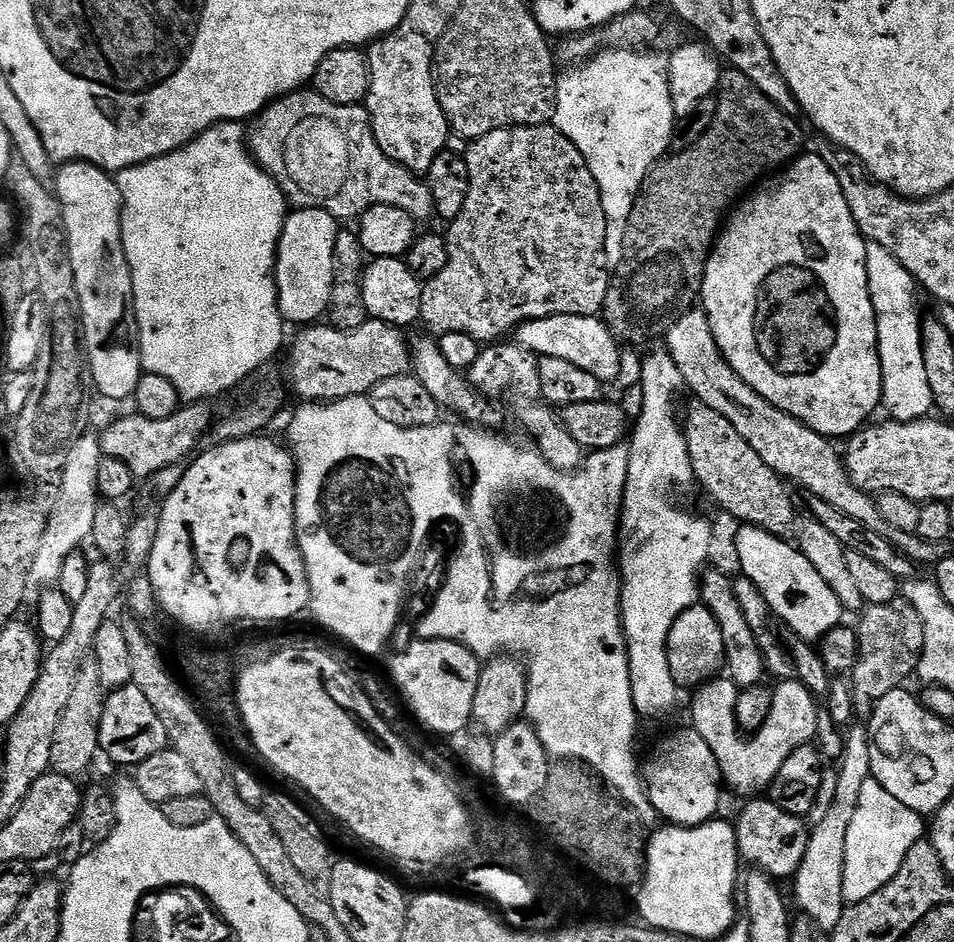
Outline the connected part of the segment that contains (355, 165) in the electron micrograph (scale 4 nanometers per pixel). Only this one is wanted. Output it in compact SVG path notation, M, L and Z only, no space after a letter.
M297 90L280 97L255 117L256 129L249 131L246 143L252 159L273 177L293 209L321 208L341 222L355 221L370 206L398 206L417 222L433 215L432 195L417 173L394 162L378 146L372 133L367 107L359 104L338 106L326 102L314 90Z

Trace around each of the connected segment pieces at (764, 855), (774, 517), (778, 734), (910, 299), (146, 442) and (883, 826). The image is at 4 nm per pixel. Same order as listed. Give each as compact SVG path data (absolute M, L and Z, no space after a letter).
M752 798L745 804L748 805L741 810L740 817L734 820L739 859L773 878L795 877L798 866L802 866L802 858L806 858L810 828L805 817L786 814L786 810L774 806L767 798Z
M699 402L693 405L688 417L683 417L682 427L695 483L701 484L712 495L713 502L722 511L741 520L741 525L761 528L781 538L791 537L794 511L789 485L770 470L762 458L758 458L755 450L750 450L750 442L746 442L746 438L742 438L726 418L722 418L722 414Z
M795 678L777 683L772 693L770 718L766 718L764 725L755 729L749 735L752 737L747 740L744 737L747 735L737 734L735 715L720 716L720 683L719 679L709 680L691 693L690 724L698 734L702 734L706 746L714 750L714 758L718 758L723 783L727 787L729 784L734 791L741 792L744 798L752 798L772 785L778 770L782 770L782 762L786 762L786 758L790 758L794 750L798 750L803 744L812 744L815 741L820 710L818 700Z
M866 243L866 274L878 330L878 354L884 383L883 411L888 411L887 415L893 420L919 420L927 417L934 405L920 353L922 316L916 313L917 285L912 275L884 247L877 244Z
M188 402L173 416L161 420L139 414L124 416L114 421L104 433L99 433L101 453L124 462L137 478L151 478L158 474L158 470L166 470L175 464L183 465L201 447L200 439L211 433L214 423L212 406L208 402Z
M869 778L862 786L862 794L858 798L858 810L854 810L854 818L850 818L850 828L846 830L846 860L844 862L844 899L848 904L857 904L870 894L882 890L894 874L902 866L906 854L910 854L910 846L914 846L925 835L926 820L914 810L902 806L894 794L887 792L878 781Z

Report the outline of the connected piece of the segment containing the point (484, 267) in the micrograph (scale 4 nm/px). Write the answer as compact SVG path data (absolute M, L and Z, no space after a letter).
M551 123L538 126L514 126L494 130L482 138L471 141L467 145L468 152L463 153L464 161L470 170L470 190L466 194L466 206L462 206L462 214L458 214L447 225L446 247L448 261L446 266L434 278L424 284L422 290L422 310L420 320L427 331L432 334L457 332L470 334L470 338L481 342L496 342L507 334L515 333L516 329L527 320L550 318L551 316L594 316L603 309L610 283L610 264L608 268L608 239L610 233L606 214L602 210L602 198L598 190L598 182L594 182L594 174L590 174L590 166L586 166L586 158Z

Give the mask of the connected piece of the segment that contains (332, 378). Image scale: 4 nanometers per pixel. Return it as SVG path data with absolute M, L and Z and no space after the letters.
M371 318L361 328L342 331L331 326L308 326L296 336L287 349L286 384L304 402L331 402L355 396L367 396L378 382L386 378L407 376L412 370L412 354L405 333L395 324Z

